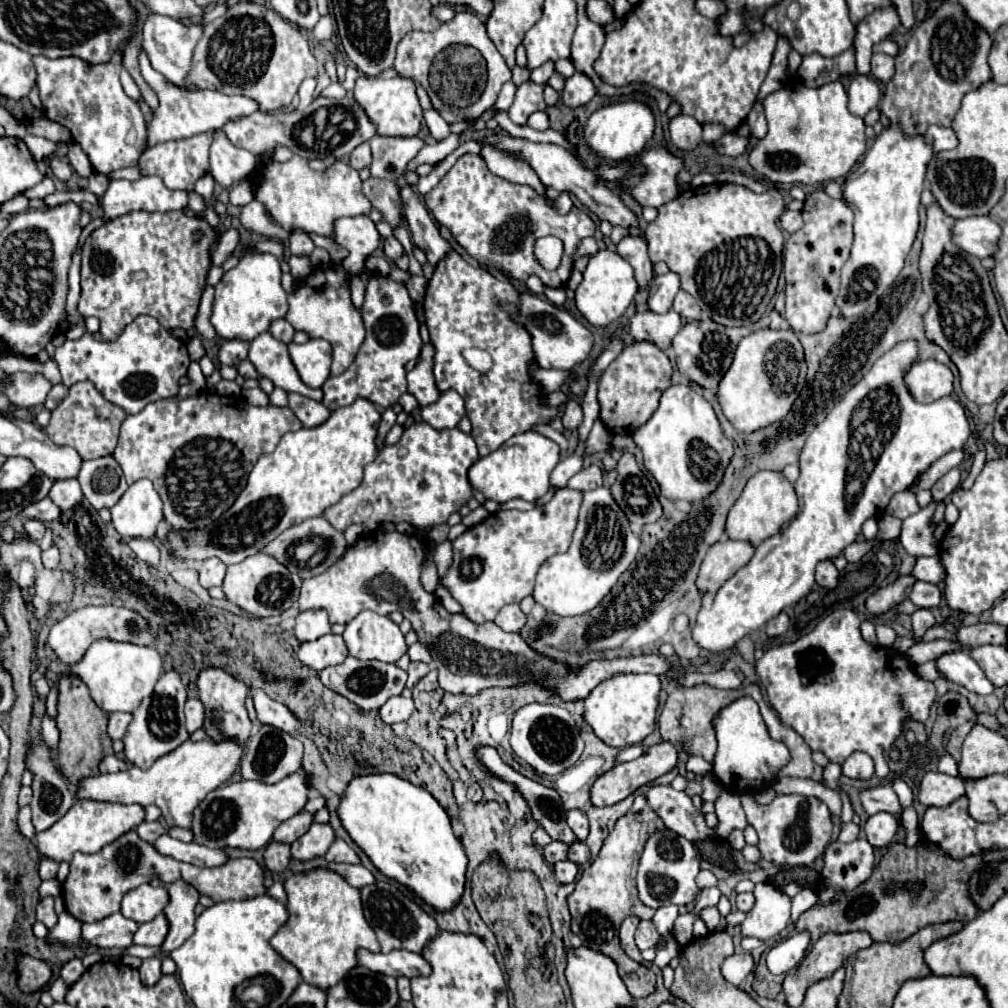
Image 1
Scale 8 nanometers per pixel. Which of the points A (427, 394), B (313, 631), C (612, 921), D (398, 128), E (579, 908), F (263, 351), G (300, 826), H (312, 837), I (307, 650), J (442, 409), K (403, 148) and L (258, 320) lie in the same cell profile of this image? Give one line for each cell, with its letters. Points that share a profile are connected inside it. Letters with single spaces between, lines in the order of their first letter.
A
B
C E
D
F
G
H
I
J
K
L

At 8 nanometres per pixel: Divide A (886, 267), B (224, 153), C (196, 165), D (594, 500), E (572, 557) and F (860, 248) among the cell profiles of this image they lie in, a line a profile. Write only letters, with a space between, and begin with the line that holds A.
A F
B
C
D E

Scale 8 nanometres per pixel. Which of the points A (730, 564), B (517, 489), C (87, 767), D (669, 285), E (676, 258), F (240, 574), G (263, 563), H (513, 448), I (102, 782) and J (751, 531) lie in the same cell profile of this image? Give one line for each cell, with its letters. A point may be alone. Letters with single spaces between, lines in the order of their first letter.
A
B H
C
D
E
F G
I
J

